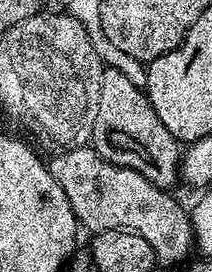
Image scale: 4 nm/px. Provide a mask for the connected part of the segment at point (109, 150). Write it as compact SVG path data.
M105 68L100 74L98 115L94 115L90 145L102 159L120 168L136 171L160 189L171 190L171 185L176 180L181 180L181 142L170 135L170 131L166 131L166 126L162 124L162 119L158 119L158 111L154 111L147 92L130 83L122 71Z

